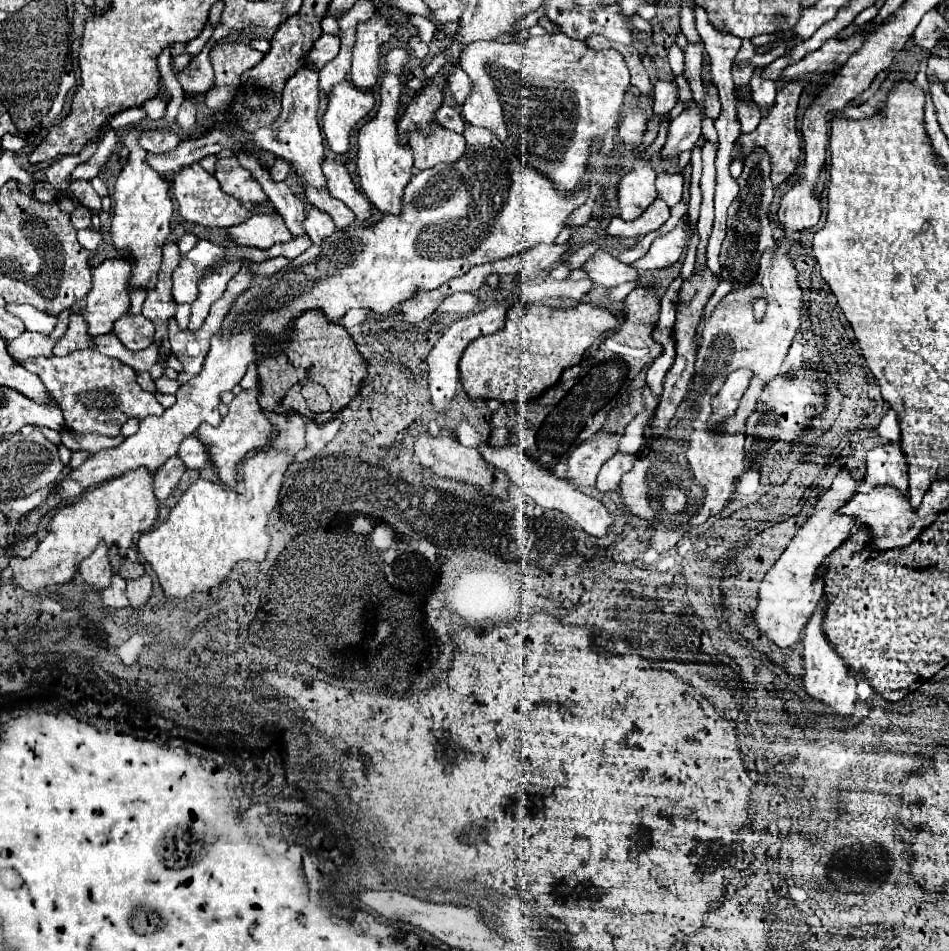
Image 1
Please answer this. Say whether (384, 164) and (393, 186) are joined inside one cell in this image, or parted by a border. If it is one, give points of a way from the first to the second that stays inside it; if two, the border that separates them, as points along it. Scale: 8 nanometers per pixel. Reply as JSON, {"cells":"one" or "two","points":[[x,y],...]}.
{"cells":"one","points":[[388,175]]}

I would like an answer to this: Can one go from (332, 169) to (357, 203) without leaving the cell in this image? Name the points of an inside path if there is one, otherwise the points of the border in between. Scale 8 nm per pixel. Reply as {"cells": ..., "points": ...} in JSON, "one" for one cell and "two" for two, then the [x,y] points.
{"cells":"one","points":[[339,191]]}

